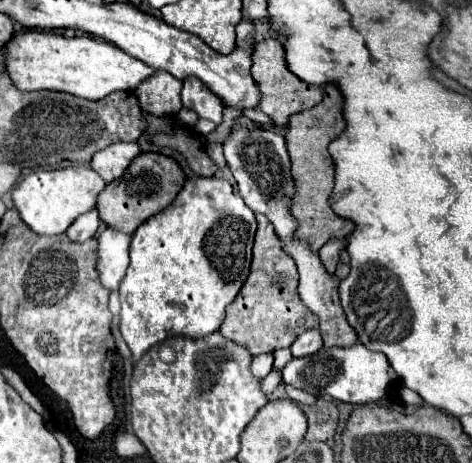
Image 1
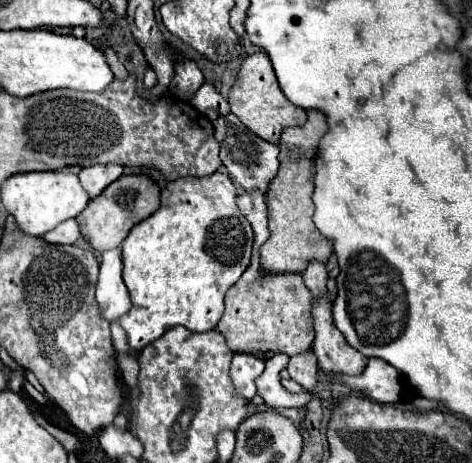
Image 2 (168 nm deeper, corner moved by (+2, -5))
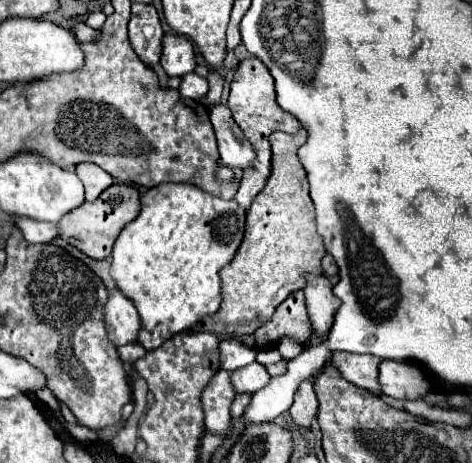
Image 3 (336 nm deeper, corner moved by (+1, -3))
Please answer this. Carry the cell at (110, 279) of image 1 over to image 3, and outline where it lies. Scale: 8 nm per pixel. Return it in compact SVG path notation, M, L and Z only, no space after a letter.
M115 289L107 299L105 323L107 323L109 339L117 347L137 341L137 333L141 325L137 309L131 303L131 299L127 299L119 289Z

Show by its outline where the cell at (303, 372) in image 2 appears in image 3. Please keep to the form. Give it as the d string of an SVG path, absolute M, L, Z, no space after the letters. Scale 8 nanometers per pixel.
M307 379L299 385L299 389L295 393L295 403L289 409L293 423L309 429L315 415L317 415L317 405L319 405L319 401L317 401L317 395L313 391L313 381Z

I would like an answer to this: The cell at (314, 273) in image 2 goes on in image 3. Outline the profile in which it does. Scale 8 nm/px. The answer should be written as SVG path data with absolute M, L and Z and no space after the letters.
M307 275L305 303L311 321L311 337L323 337L333 325L333 315L339 309L339 299L333 295L333 285L325 275Z

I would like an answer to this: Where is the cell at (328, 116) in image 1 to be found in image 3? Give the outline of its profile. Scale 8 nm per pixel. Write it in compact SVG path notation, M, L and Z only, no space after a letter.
M299 129L293 135L273 133L269 137L273 149L271 175L265 189L255 197L247 211L247 231L235 257L221 269L221 305L215 313L203 317L203 321L199 321L191 331L209 331L219 339L255 333L259 325L271 319L271 313L275 313L279 303L283 303L291 293L303 289L307 273L323 273L323 239L317 235L315 207L309 197L305 169L297 159L297 149L305 139L305 129Z

